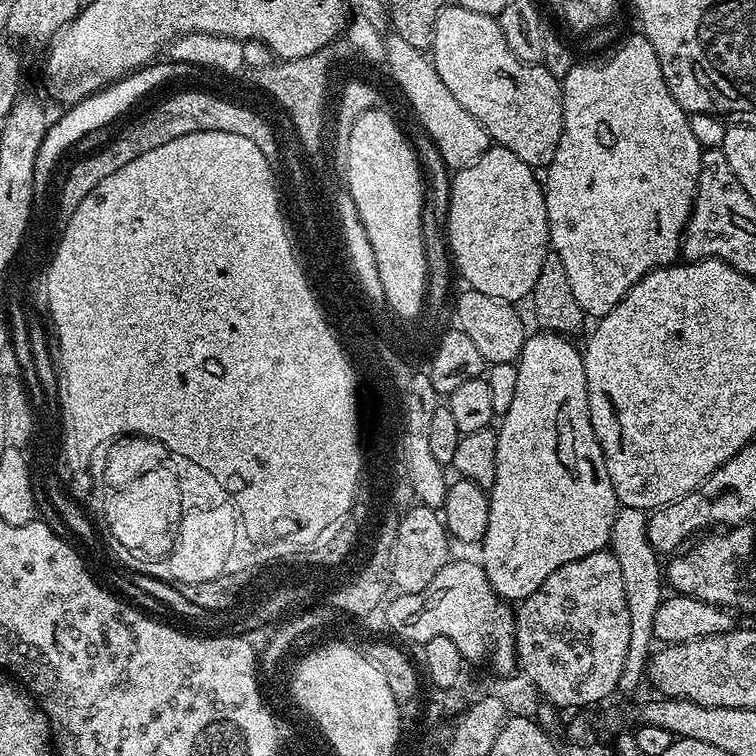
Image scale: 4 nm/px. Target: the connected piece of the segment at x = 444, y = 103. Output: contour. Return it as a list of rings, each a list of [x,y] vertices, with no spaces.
[[[395,34],[385,35],[384,38],[384,59],[392,60],[391,72],[396,72],[396,80],[400,80],[402,90],[399,95],[408,99],[412,107],[415,119],[420,123],[425,134],[433,140],[445,165],[452,170],[465,168],[478,159],[486,149],[490,147],[488,131],[446,90],[446,82],[438,74],[438,70],[432,65],[431,59],[421,49],[410,46],[406,38]]]

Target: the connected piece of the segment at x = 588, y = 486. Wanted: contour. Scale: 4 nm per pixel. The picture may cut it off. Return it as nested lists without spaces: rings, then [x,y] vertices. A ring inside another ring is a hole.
[[[547,330],[537,331],[537,336],[529,335],[524,341],[520,351],[520,359],[516,361],[516,373],[518,374],[518,386],[514,390],[514,398],[510,402],[510,410],[499,421],[496,434],[496,469],[494,470],[494,486],[487,493],[489,504],[489,520],[486,522],[484,537],[479,541],[479,563],[486,570],[486,578],[490,586],[496,591],[496,595],[502,600],[519,602],[526,599],[558,566],[566,566],[566,562],[574,562],[578,558],[586,558],[586,554],[603,552],[609,547],[611,527],[618,509],[618,501],[614,494],[614,486],[610,482],[610,474],[606,470],[604,455],[600,449],[598,438],[590,426],[590,414],[588,413],[588,391],[586,390],[586,370],[584,358],[579,347],[571,344],[567,335],[550,332]]]

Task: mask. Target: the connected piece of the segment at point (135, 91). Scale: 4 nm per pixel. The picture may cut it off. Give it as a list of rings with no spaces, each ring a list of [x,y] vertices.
[[[149,62],[143,68],[137,68],[135,72],[130,72],[120,80],[115,80],[113,84],[106,84],[99,92],[93,96],[88,96],[84,100],[79,100],[77,104],[65,107],[65,112],[60,117],[53,119],[48,126],[46,138],[42,138],[42,146],[38,150],[38,159],[34,162],[34,194],[38,198],[44,198],[48,192],[48,183],[52,180],[52,171],[56,168],[56,163],[64,156],[67,148],[75,146],[79,140],[87,138],[91,132],[96,132],[99,128],[104,128],[107,124],[112,124],[123,112],[128,112],[143,96],[151,94],[155,88],[160,88],[163,84],[168,84],[171,80],[180,80],[183,76],[188,76],[194,72],[191,64],[173,64],[171,62]]]

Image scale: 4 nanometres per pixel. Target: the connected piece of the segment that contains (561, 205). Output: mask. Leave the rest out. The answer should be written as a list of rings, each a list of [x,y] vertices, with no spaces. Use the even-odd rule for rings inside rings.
[[[636,34],[617,43],[607,53],[605,60],[597,64],[581,64],[576,62],[562,81],[562,138],[558,138],[558,150],[554,150],[554,158],[549,162],[542,176],[546,214],[548,215],[548,238],[551,251],[562,258],[562,266],[566,266],[566,278],[570,278],[570,290],[574,290],[574,298],[578,298],[578,306],[582,306],[585,314],[592,318],[605,316],[622,298],[638,283],[645,274],[654,268],[664,268],[667,264],[677,263],[682,252],[684,227],[692,213],[692,203],[696,197],[698,186],[698,170],[700,169],[701,147],[698,138],[690,131],[689,113],[682,111],[678,102],[670,94],[666,86],[666,78],[662,78],[662,66],[658,62],[658,54],[654,54],[654,46],[642,34]]]

